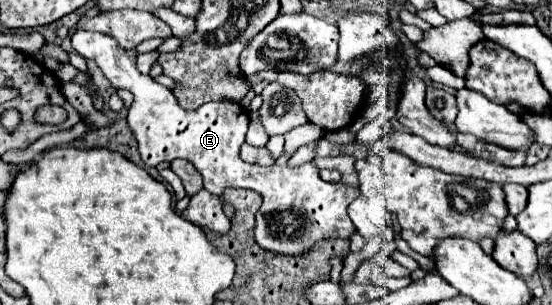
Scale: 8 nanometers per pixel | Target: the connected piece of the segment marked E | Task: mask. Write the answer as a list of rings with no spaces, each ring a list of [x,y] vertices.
[[[77,29],[71,35],[71,47],[81,57],[95,61],[115,89],[127,89],[135,95],[135,103],[129,107],[127,123],[137,139],[139,155],[145,165],[155,167],[161,161],[187,159],[201,173],[203,187],[209,193],[219,197],[227,187],[243,187],[253,189],[263,197],[263,205],[255,213],[253,229],[253,237],[261,249],[279,255],[305,255],[305,251],[311,251],[321,239],[351,237],[357,231],[347,215],[347,205],[359,197],[359,189],[323,181],[313,163],[299,167],[261,167],[241,159],[239,147],[245,143],[249,117],[239,103],[211,101],[195,111],[185,111],[179,107],[171,89],[137,71],[135,59],[131,59],[115,39]]]

